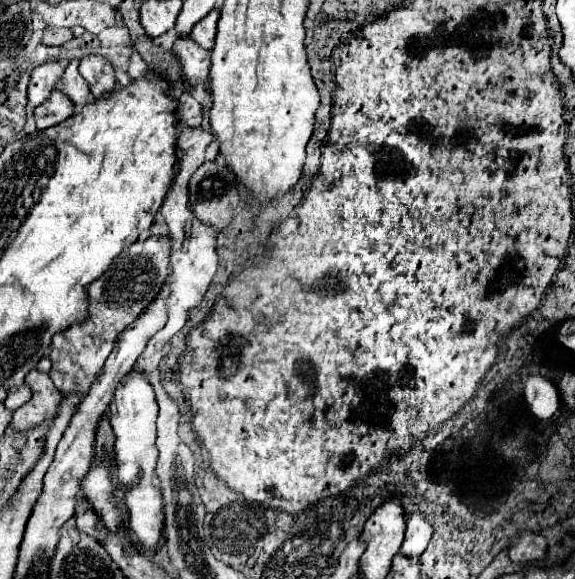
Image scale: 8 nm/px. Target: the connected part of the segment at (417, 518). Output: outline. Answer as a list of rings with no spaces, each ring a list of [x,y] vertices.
[[[413,514],[407,520],[407,532],[401,544],[401,554],[405,554],[407,558],[415,558],[427,548],[431,536],[433,536],[433,528],[429,526],[429,522],[425,522],[421,514]]]

